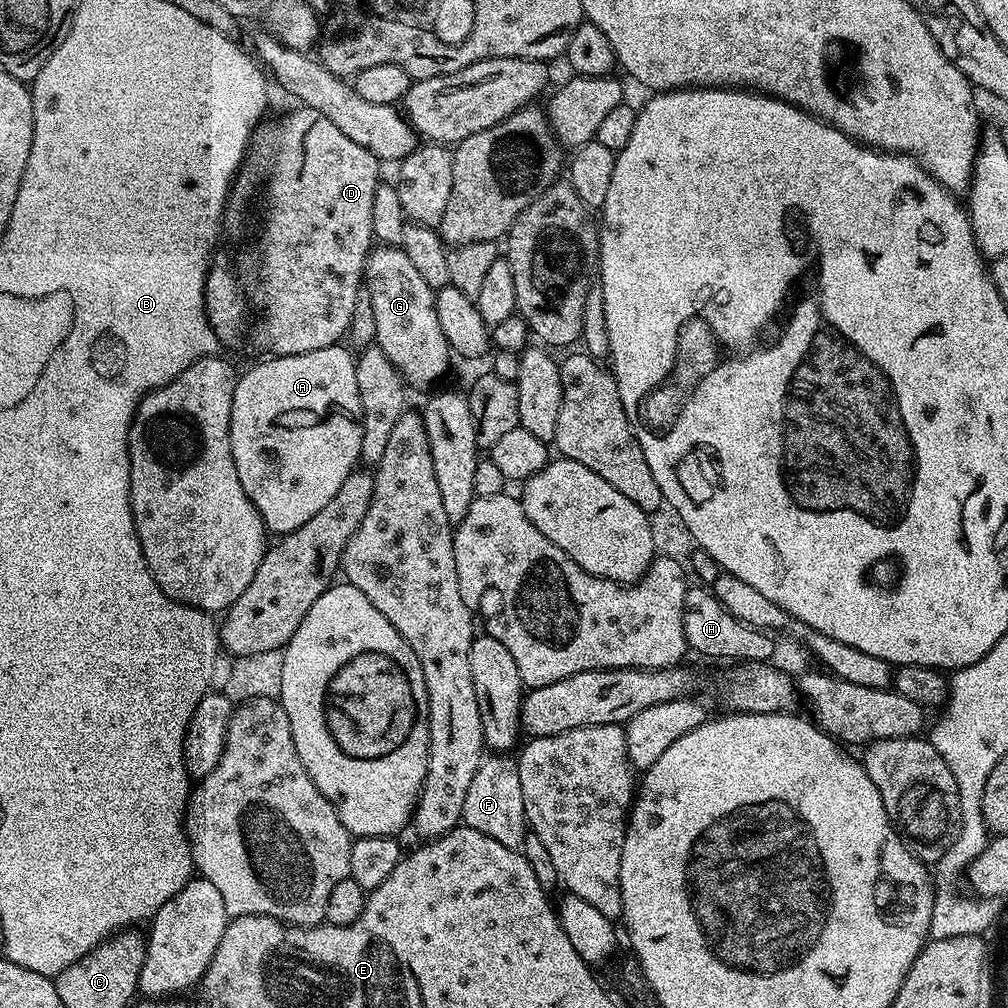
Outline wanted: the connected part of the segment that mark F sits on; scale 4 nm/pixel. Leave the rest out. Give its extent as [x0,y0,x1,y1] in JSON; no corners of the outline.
[463,754,530,849]

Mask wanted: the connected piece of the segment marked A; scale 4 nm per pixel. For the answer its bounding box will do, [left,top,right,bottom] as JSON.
[230,343,362,534]

